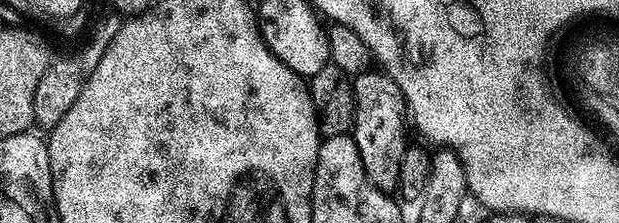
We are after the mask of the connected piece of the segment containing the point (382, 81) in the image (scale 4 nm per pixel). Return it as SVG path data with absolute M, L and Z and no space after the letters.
M367 69L359 75L353 76L352 86L354 88L354 122L352 134L356 141L356 149L360 149L360 161L364 165L364 173L368 173L368 181L376 185L376 189L387 193L398 190L400 179L400 157L404 157L408 140L406 140L406 123L408 127L408 112L406 102L392 77L381 69Z

